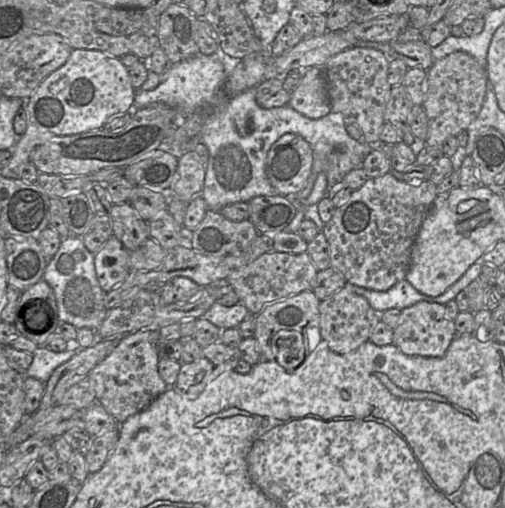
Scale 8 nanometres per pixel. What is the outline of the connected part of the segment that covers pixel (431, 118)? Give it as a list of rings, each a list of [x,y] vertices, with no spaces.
[[[452,52],[434,61],[427,70],[425,97],[422,103],[428,118],[428,133],[424,145],[441,147],[448,137],[466,131],[482,108],[487,83],[486,68],[466,52]]]

